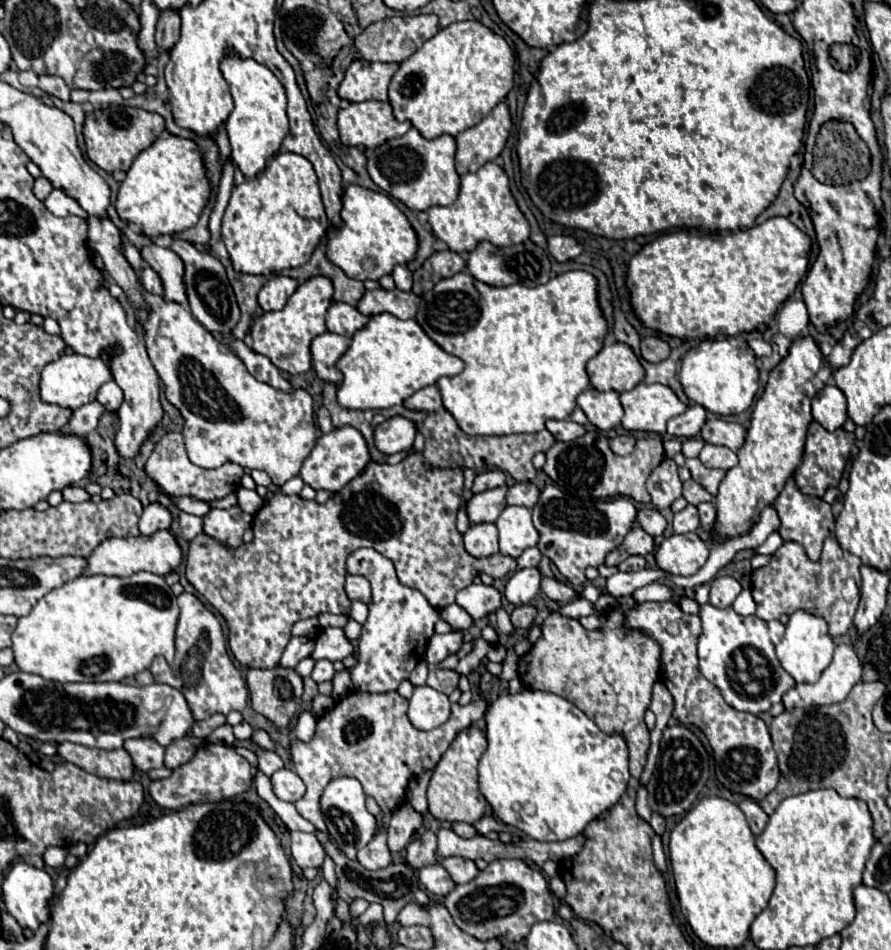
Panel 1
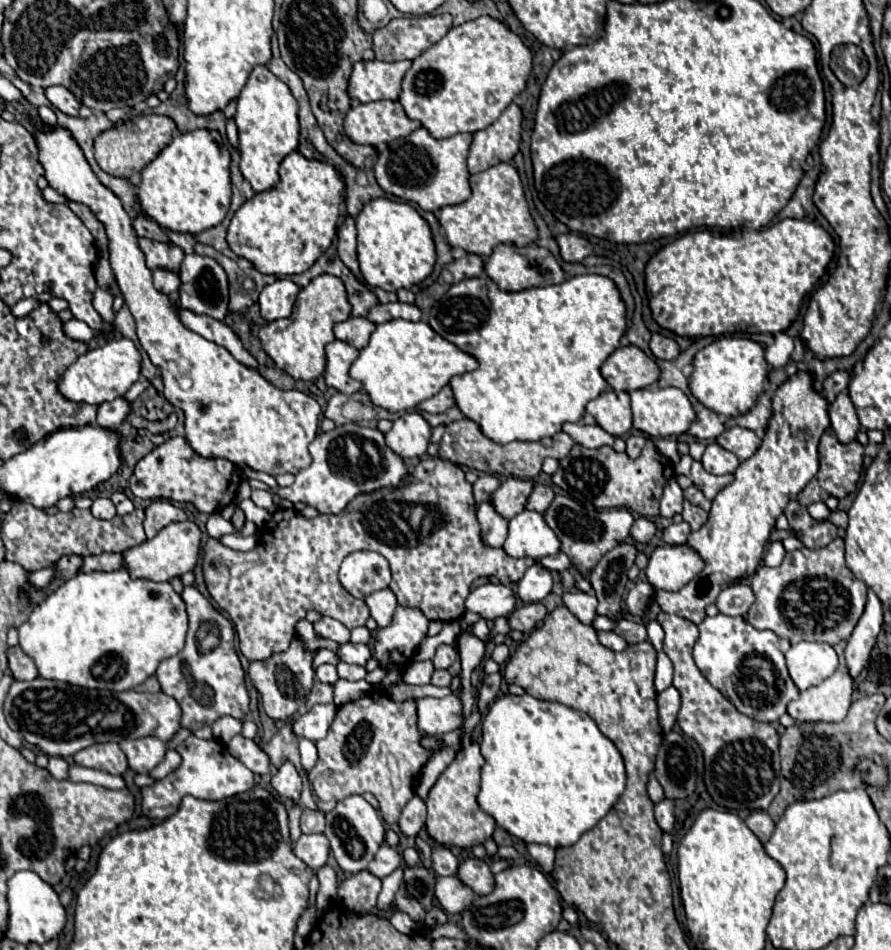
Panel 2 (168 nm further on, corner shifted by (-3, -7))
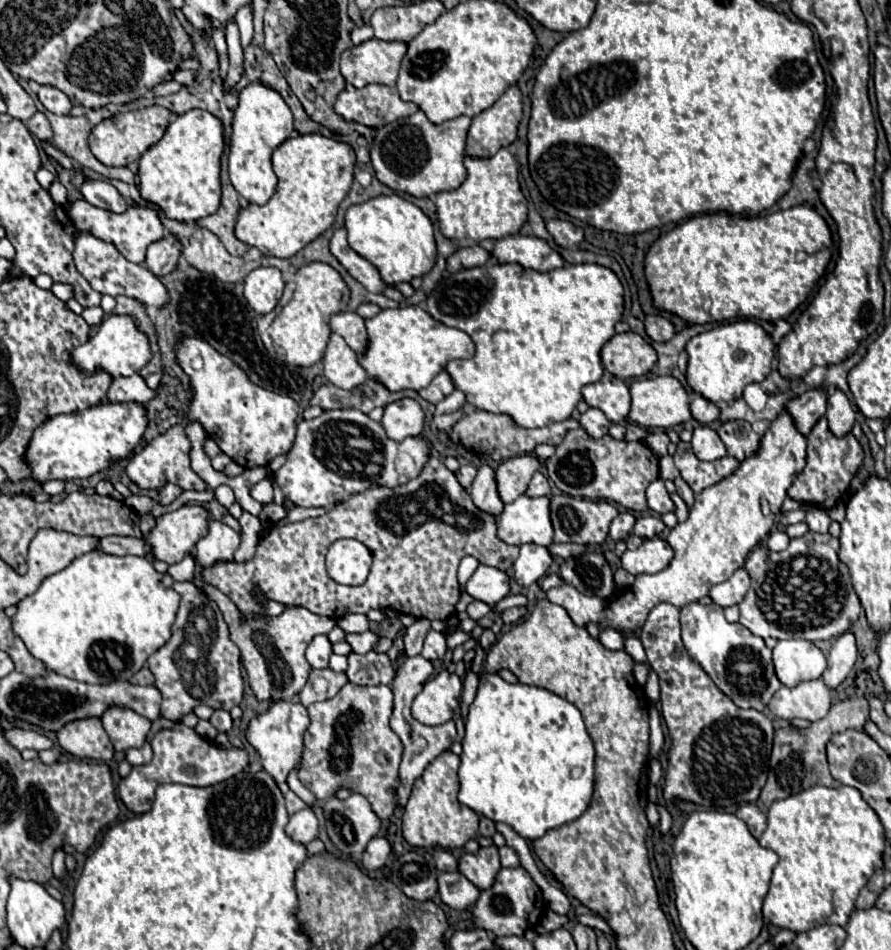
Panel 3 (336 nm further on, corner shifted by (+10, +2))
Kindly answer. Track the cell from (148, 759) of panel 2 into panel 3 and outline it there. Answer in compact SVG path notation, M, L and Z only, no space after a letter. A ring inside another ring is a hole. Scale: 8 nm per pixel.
M121 707L107 709L101 721L115 751L121 753L133 747L143 747L147 741L147 733L151 729L151 721L147 721L131 709Z

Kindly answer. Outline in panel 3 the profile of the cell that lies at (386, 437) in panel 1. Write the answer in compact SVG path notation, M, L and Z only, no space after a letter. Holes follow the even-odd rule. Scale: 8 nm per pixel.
M401 399L393 401L385 407L381 425L393 441L403 441L407 437L421 435L425 427L425 415L417 401L413 399Z

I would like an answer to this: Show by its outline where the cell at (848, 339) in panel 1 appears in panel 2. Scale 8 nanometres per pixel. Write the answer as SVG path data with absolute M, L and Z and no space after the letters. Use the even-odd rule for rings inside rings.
M834 372L832 376L828 376L824 382L822 382L822 390L820 394L824 396L824 400L828 404L832 404L836 400L836 396L848 388L848 382L850 382L850 374L848 372Z

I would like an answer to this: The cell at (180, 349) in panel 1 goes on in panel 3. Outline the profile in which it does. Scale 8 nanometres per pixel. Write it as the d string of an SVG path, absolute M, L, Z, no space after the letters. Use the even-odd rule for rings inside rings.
M183 333L175 343L175 361L191 383L191 403L185 421L199 423L223 453L241 467L267 467L277 455L287 455L297 433L299 403L287 395L255 385L239 365L221 355L209 341Z

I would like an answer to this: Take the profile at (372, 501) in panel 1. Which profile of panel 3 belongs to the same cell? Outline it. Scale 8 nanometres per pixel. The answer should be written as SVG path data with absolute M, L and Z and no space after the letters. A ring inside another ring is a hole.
M429 457L415 479L393 489L373 485L333 505L321 517L273 525L259 537L257 551L249 561L217 561L203 567L201 577L237 605L243 621L265 615L265 609L253 595L255 589L269 601L299 605L331 619L387 607L417 619L445 621L455 613L455 603L459 601L457 567L465 555L473 555L479 563L499 571L509 571L513 567L519 547L499 541L495 531L497 519L473 505L469 493L459 485L455 473L445 467L443 459ZM403 503L407 503L409 509L403 509ZM343 537L359 539L373 553L369 581L363 585L339 585L325 573L327 547Z

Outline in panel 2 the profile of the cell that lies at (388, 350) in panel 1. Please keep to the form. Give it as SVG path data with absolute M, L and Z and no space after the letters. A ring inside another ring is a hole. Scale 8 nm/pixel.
M392 320L376 326L370 344L360 350L350 374L364 384L364 390L370 394L374 406L386 408L390 412L404 412L436 396L452 376L476 368L478 360L472 354L466 354L456 344L444 340L426 322Z

